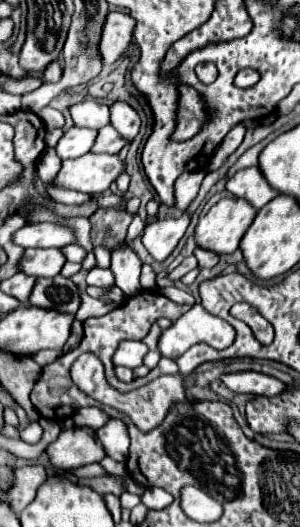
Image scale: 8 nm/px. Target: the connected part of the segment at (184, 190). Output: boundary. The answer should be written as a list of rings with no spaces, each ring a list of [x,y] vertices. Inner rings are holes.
[[[193,171],[193,173],[183,173],[177,183],[175,183],[175,207],[185,211],[197,197],[201,181],[205,177],[205,171]]]

